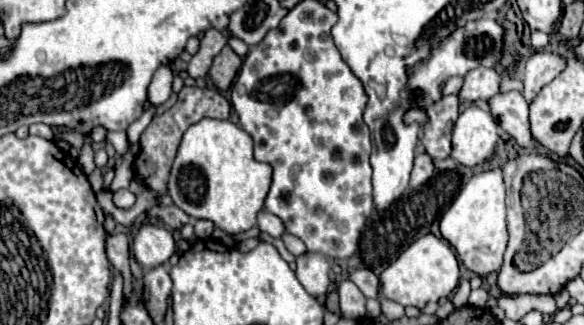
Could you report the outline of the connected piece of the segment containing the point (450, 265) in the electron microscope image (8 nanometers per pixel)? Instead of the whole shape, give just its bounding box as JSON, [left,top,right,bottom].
[380,233,460,309]

